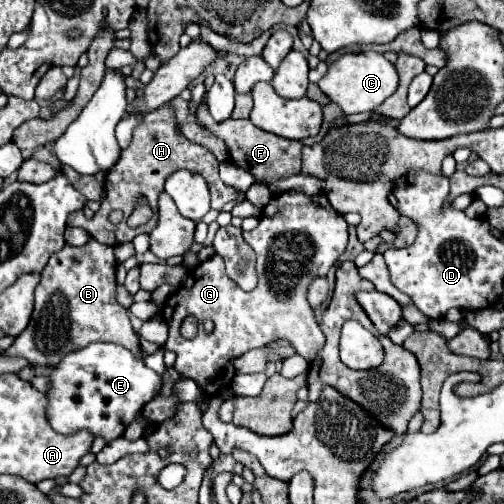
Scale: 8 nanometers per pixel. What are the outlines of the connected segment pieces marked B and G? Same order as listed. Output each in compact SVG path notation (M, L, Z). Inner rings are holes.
M89 240L85 246L75 248L65 244L61 252L55 252L49 258L49 264L41 272L41 282L35 290L35 310L31 316L29 326L15 338L13 346L3 352L3 356L23 356L33 366L57 366L67 354L75 352L77 348L85 348L91 342L117 342L119 346L125 346L135 356L143 356L139 336L133 330L127 310L117 302L117 260L113 246L101 244L97 240Z
M289 190L271 198L263 208L259 226L245 232L245 236L257 254L259 284L255 290L245 292L231 282L221 256L215 254L193 268L163 306L163 318L169 326L165 350L177 354L175 370L195 380L205 396L213 396L231 384L233 374L227 372L227 366L237 356L277 340L287 340L295 346L297 354L313 362L317 350L325 344L325 334L307 300L307 290L315 278L325 278L345 252L349 232L345 218L333 210L325 192L305 196L301 190ZM179 314L193 314L199 320L199 334L193 340L185 340L179 334ZM205 320L213 320L215 326L211 332L205 332Z

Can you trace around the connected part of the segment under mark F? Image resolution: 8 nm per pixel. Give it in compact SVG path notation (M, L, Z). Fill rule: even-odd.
M205 100L197 108L197 122L205 130L215 134L219 140L223 140L223 144L227 146L227 152L229 152L229 160L235 166L247 170L249 174L253 174L263 184L279 182L279 178L283 180L283 178L295 176L301 170L303 142L287 140L287 138L281 138L281 136L273 136L271 132L265 132L265 130L259 130L257 126L253 126L251 120L225 120L225 122L217 124L211 114L209 114L209 108L207 108Z

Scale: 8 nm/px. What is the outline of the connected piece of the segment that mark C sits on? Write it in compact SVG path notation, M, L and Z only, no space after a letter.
M347 52L329 66L327 74L319 82L319 88L329 96L329 100L339 104L345 114L361 114L379 108L397 90L397 84L399 84L397 70L383 54Z

